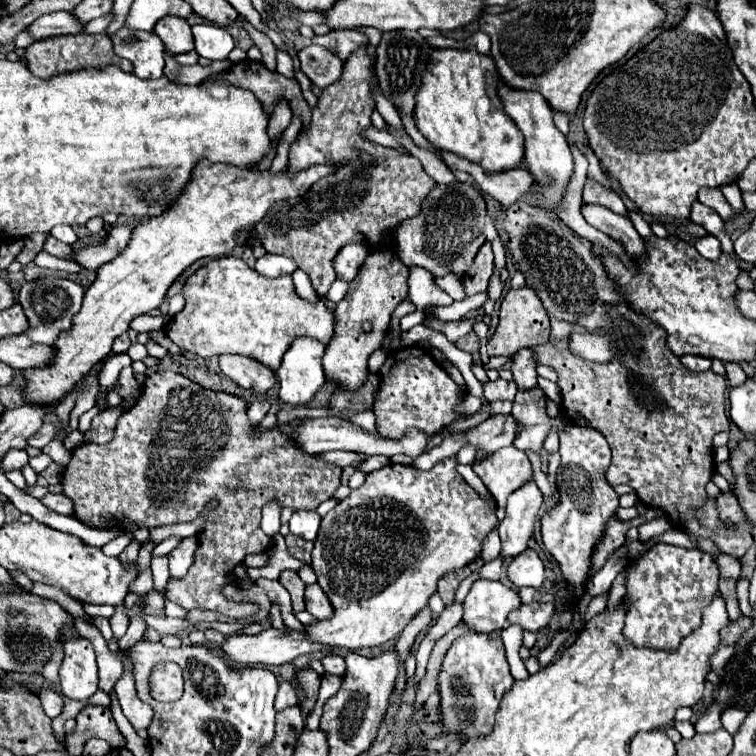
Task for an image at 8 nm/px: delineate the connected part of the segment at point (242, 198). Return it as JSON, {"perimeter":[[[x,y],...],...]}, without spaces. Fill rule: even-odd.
{"perimeter":[[[206,159],[200,161],[178,203],[162,217],[140,221],[128,247],[98,269],[94,283],[84,293],[84,303],[74,317],[72,331],[60,335],[54,345],[58,349],[56,363],[36,371],[24,371],[26,399],[38,405],[56,405],[74,389],[84,373],[112,353],[114,339],[128,331],[134,317],[150,313],[164,301],[170,285],[194,261],[230,255],[236,247],[236,233],[252,229],[276,201],[304,195],[312,183],[332,171],[334,167],[314,165],[300,175],[288,175],[284,171],[272,175],[270,171],[258,173],[256,169],[240,169],[226,163],[210,163]]]}

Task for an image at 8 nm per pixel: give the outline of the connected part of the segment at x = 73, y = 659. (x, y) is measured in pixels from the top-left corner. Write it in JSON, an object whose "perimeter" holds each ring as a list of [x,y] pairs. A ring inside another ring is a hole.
{"perimeter":[[[84,637],[68,641],[60,667],[62,693],[74,701],[88,701],[98,691],[98,681],[100,677],[92,643]]]}

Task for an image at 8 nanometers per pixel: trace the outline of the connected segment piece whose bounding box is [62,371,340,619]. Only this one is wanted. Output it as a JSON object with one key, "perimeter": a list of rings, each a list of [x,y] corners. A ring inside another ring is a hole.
{"perimeter":[[[154,371],[144,381],[144,393],[136,405],[126,409],[116,425],[114,439],[106,445],[84,443],[72,451],[72,459],[62,475],[62,493],[76,503],[76,517],[88,525],[120,525],[136,523],[144,527],[172,525],[180,521],[192,521],[204,511],[210,499],[218,499],[220,505],[210,513],[204,529],[198,535],[198,551],[194,563],[184,579],[170,579],[166,597],[176,605],[190,609],[212,609],[230,619],[244,619],[258,611],[256,605],[232,603],[222,595],[222,587],[230,583],[230,575],[238,563],[250,553],[260,553],[270,547],[270,537],[260,529],[262,507],[276,501],[280,507],[294,511],[316,511],[320,503],[330,499],[340,485],[340,467],[324,463],[296,449],[294,443],[280,431],[270,429],[258,433],[248,427],[246,403],[230,393],[204,389],[180,373]]]}

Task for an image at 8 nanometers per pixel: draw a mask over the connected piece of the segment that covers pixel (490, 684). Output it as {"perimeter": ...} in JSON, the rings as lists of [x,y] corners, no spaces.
{"perimeter":[[[484,633],[458,637],[448,649],[438,673],[442,727],[448,733],[460,735],[462,739],[486,737],[494,725],[494,715],[500,707],[500,701],[512,685],[514,677],[510,675],[504,645],[500,639],[492,641]]]}

